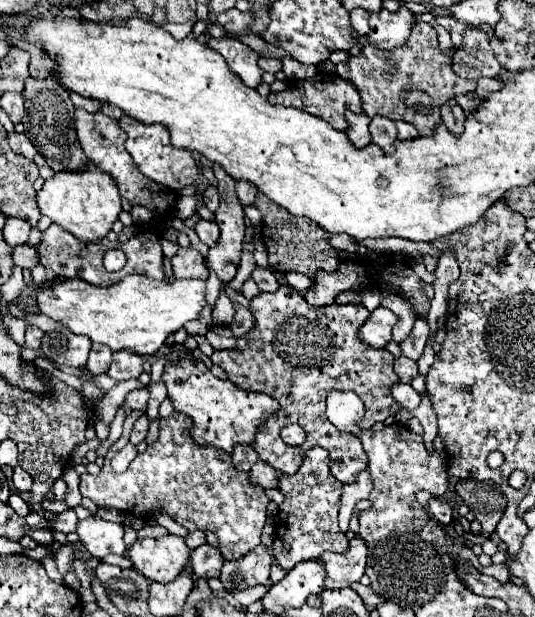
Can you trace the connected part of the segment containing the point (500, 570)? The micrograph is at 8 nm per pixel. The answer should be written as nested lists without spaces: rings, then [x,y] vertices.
[[[490,564],[488,568],[480,568],[484,574],[490,574],[490,576],[494,576],[496,580],[500,580],[500,582],[506,582],[506,580],[510,580],[510,574],[508,574],[508,568],[504,566],[504,564]]]

